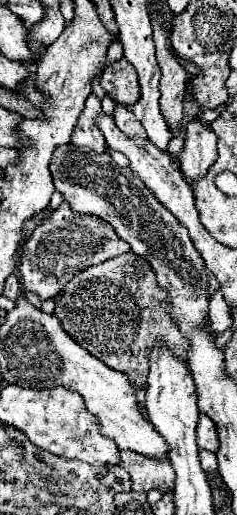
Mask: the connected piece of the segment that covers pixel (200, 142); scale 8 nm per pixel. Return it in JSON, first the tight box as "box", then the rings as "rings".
{"box":[178,119,218,183],"rings":[[[194,119],[186,125],[186,143],[178,159],[188,183],[198,177],[204,177],[208,167],[216,161],[216,153],[218,153],[216,143],[218,137],[208,123]]]}

